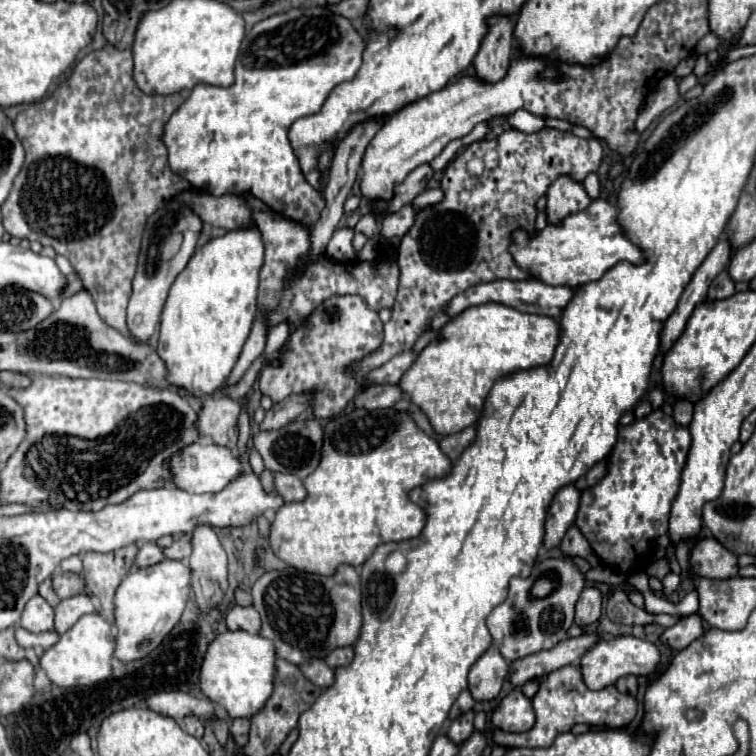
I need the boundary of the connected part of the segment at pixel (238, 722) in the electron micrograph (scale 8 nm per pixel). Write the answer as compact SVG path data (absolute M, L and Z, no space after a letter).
M233 719L229 731L235 739L235 745L243 747L247 743L247 737L249 737L249 719Z

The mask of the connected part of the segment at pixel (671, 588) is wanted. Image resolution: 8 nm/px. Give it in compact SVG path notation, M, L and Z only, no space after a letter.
M669 573L669 575L665 575L665 579L661 583L663 583L663 593L665 595L671 595L671 593L677 591L677 587L681 583L681 577L675 575L675 573Z

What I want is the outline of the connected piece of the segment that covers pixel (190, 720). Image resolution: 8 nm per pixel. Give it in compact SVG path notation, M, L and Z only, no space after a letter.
M185 717L183 719L183 731L187 731L189 735L193 735L197 739L203 737L203 725L201 725L201 721L197 717Z

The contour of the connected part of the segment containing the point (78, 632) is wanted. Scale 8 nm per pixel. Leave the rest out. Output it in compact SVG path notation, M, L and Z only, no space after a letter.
M99 613L83 615L69 631L65 631L59 641L49 647L41 657L41 669L47 677L59 687L91 687L99 681L111 677L111 659L115 649L115 631L113 625L107 623Z

